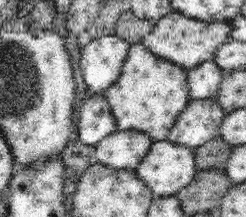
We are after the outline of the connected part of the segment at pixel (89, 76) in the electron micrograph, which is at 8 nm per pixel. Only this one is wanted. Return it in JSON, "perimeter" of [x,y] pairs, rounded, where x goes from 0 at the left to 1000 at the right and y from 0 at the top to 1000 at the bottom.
{"perimeter":[[[476,157],[415,166],[341,212],[325,313],[362,433],[419,433],[480,378],[528,217]]]}

